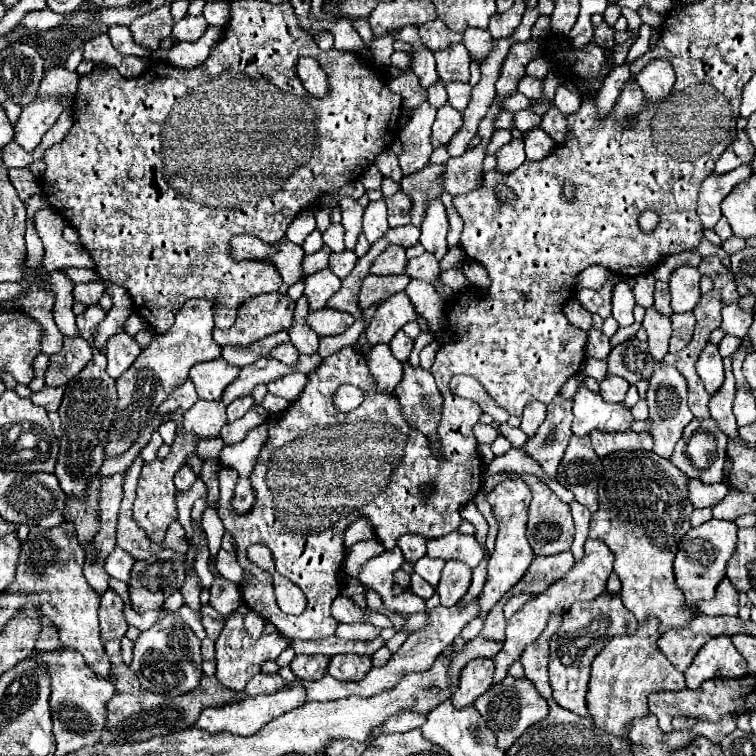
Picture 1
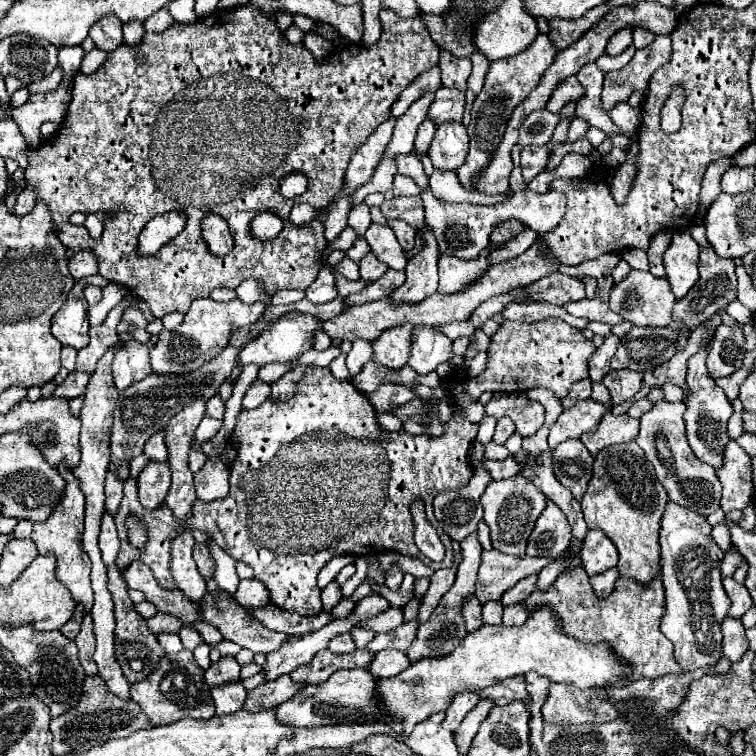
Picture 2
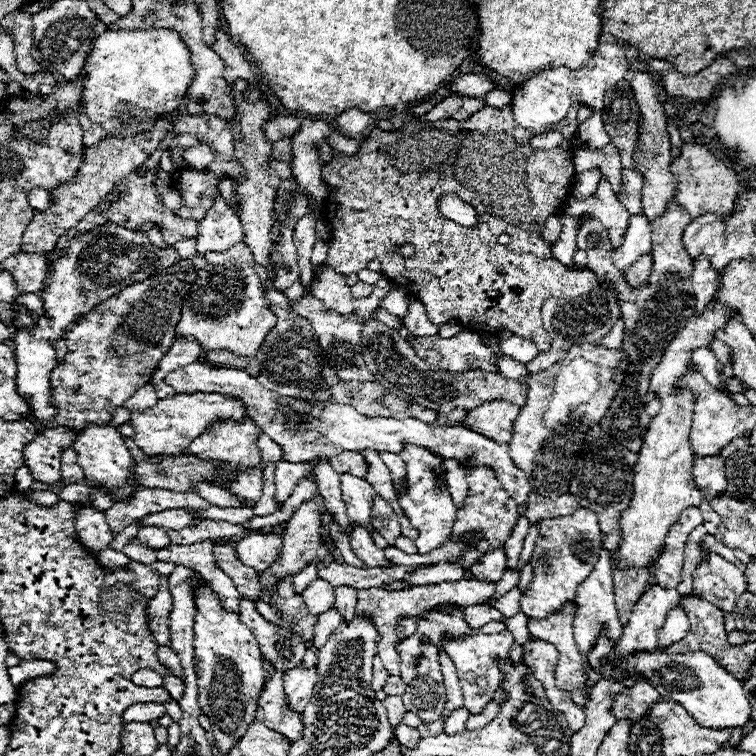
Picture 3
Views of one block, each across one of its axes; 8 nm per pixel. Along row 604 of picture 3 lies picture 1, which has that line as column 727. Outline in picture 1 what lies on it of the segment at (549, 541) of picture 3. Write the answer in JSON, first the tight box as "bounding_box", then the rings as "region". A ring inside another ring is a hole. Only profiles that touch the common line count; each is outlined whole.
{"bounding_box":[674,518,738,606],"region":[[[712,518],[698,528],[690,528],[682,536],[676,558],[674,558],[674,566],[676,566],[676,582],[680,590],[684,592],[686,604],[696,606],[700,600],[712,600],[716,586],[720,584],[724,576],[726,562],[730,560],[736,548],[736,530],[738,526],[734,522]]]}

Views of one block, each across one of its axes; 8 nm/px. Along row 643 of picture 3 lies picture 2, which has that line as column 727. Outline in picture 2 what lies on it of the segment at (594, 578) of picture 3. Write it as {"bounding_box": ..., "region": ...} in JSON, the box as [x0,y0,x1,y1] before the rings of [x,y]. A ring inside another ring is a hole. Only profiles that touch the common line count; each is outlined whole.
{"bounding_box":[722,576,752,618],"region":[[[726,576],[722,582],[724,582],[724,588],[726,588],[728,598],[732,600],[732,606],[728,610],[728,616],[730,618],[742,618],[752,608],[752,598],[750,598],[746,586],[744,584],[738,584],[730,576]]]}

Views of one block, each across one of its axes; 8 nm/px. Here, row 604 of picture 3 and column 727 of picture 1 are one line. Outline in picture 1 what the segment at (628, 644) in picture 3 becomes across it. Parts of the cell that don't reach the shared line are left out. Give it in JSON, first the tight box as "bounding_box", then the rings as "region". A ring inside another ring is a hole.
{"bounding_box":[686,636,746,688],"region":[[[716,636],[704,644],[686,670],[686,684],[688,688],[698,688],[704,680],[714,678],[716,674],[724,678],[740,678],[746,672],[746,660],[740,656],[730,636]]]}

